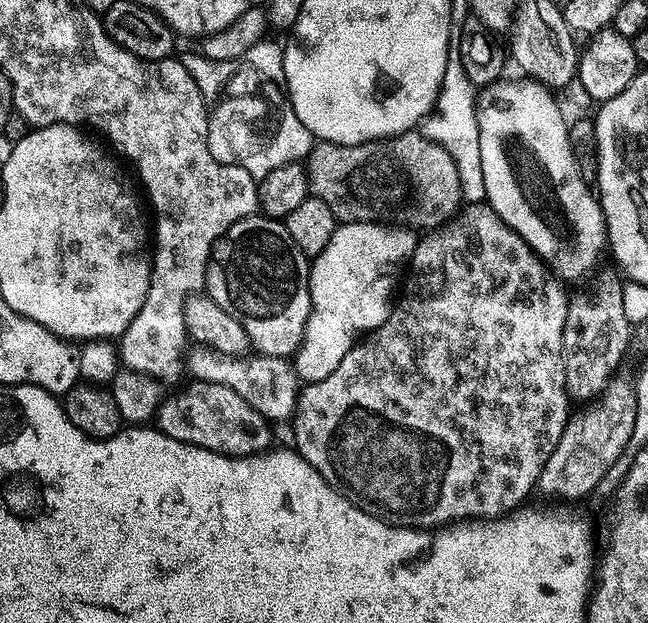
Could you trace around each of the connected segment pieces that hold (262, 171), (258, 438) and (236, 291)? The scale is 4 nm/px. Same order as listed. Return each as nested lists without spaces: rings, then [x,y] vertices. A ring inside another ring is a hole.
[[[224,102],[211,105],[208,113],[208,145],[210,154],[218,158],[220,164],[233,164],[246,170],[252,177],[259,178],[270,174],[270,170],[278,170],[278,166],[295,164],[303,161],[314,147],[314,137],[306,126],[294,114],[294,106],[282,106],[280,110],[268,110],[274,116],[256,116],[250,122],[244,118],[234,124],[234,110],[222,110]]]
[[[193,379],[188,383],[192,384],[186,385],[181,392],[176,392],[173,396],[165,395],[161,399],[154,417],[155,427],[159,428],[161,432],[165,432],[170,438],[180,440],[184,444],[193,444],[196,449],[205,448],[233,458],[265,451],[273,443],[274,432],[269,421],[262,414],[258,414],[258,410],[251,408],[242,398],[238,398],[238,394],[234,394],[234,390],[205,380]]]
[[[263,214],[245,216],[243,220],[234,222],[226,233],[226,240],[233,244],[229,252],[220,257],[209,259],[208,269],[204,275],[206,294],[230,314],[246,330],[251,347],[261,356],[278,356],[288,358],[300,347],[304,337],[304,326],[308,322],[308,315],[312,313],[312,299],[308,293],[310,283],[310,260],[298,246],[294,246],[294,238],[290,238],[287,223],[278,220],[269,220]],[[248,267],[248,280],[252,284],[244,284],[239,288],[232,284],[228,277],[228,268]]]

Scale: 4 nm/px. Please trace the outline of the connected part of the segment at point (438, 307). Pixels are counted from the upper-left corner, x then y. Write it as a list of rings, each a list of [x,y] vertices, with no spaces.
[[[465,203],[455,215],[440,222],[433,232],[417,239],[402,284],[404,297],[395,301],[384,325],[357,342],[346,358],[338,362],[338,370],[334,370],[334,374],[305,383],[299,389],[296,410],[290,420],[296,439],[295,451],[306,452],[310,446],[320,446],[320,438],[314,434],[332,432],[332,424],[340,424],[348,412],[376,412],[376,416],[380,416],[380,440],[388,436],[392,444],[408,444],[408,480],[412,480],[412,476],[420,476],[420,484],[416,484],[416,488],[412,488],[412,496],[408,496],[408,510],[385,510],[385,517],[401,526],[407,525],[410,518],[416,518],[415,523],[420,526],[443,526],[467,518],[491,518],[519,509],[527,501],[524,499],[531,494],[532,488],[534,492],[537,487],[542,470],[554,446],[558,446],[558,438],[562,438],[562,430],[570,415],[570,397],[564,373],[564,327],[570,296],[567,291],[564,293],[563,287],[565,285],[546,263],[545,257],[527,244],[488,203]]]

